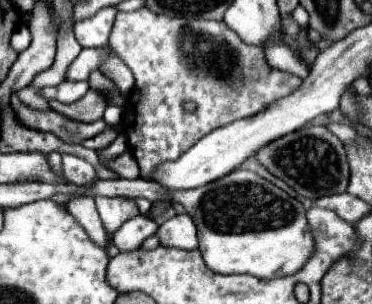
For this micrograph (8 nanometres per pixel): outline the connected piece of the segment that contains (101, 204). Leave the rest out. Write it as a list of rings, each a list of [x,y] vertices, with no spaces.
[[[95,198],[95,204],[97,204],[97,210],[99,210],[99,216],[103,220],[103,228],[107,232],[107,238],[109,238],[109,244],[107,244],[107,252],[109,256],[117,256],[119,250],[117,246],[113,244],[113,234],[129,220],[129,218],[135,218],[139,214],[139,208],[133,200],[127,200],[127,198]]]

